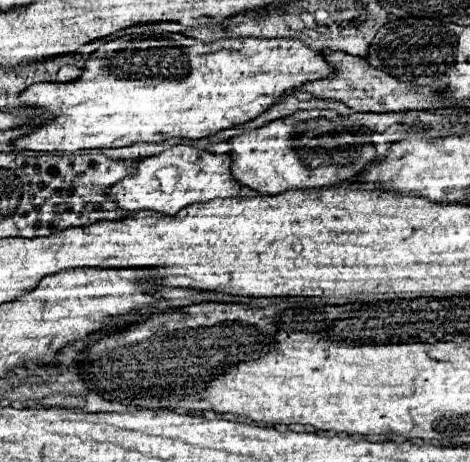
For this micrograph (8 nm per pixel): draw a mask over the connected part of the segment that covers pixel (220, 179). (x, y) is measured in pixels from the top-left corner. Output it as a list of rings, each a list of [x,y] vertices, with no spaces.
[[[179,146],[179,152],[165,150],[157,156],[139,158],[135,162],[135,174],[125,176],[111,186],[105,194],[127,212],[155,210],[163,214],[177,214],[181,208],[193,202],[207,202],[213,198],[239,196],[239,184],[229,172],[229,154],[211,154],[193,146]]]

